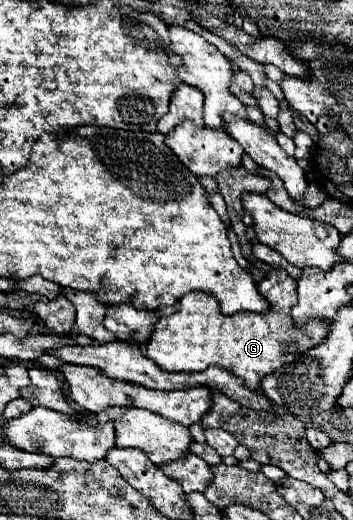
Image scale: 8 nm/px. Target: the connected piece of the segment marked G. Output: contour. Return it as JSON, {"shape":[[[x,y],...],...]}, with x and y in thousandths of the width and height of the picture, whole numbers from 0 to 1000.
{"shape":[[[768,517],[734,542],[739,567],[768,583],[762,602],[666,602],[626,606],[603,567],[524,567],[507,598],[456,610],[411,660],[411,687],[433,690],[462,713],[581,713],[592,702],[620,702],[688,733],[711,752],[739,752],[739,729],[785,713],[807,698],[830,698],[858,675],[898,663],[932,637],[926,621],[870,621],[853,633],[830,629],[824,594],[841,579],[841,544],[802,521]]]}

